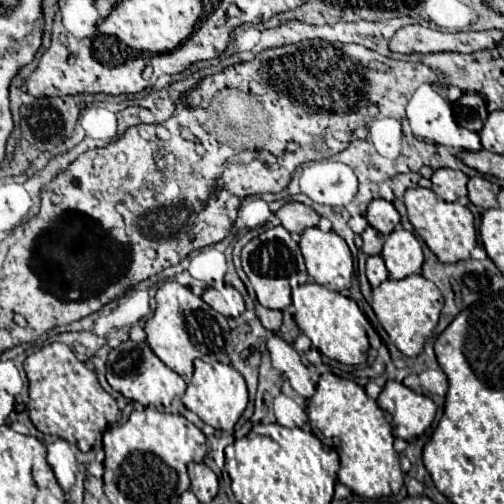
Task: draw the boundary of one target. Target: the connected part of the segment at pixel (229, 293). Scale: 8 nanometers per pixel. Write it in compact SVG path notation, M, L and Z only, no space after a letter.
M225 286L223 290L215 290L215 288L207 288L201 296L213 310L217 310L219 314L223 314L225 318L237 318L245 312L245 302L241 298L241 294L231 288Z

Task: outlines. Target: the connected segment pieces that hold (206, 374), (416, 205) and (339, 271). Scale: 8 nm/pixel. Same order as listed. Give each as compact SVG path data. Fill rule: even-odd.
M195 360L195 374L187 384L187 392L183 396L183 404L195 412L205 424L219 430L233 430L235 422L241 418L247 406L247 384L243 376L229 364L207 364L203 360Z
M417 186L405 192L405 208L415 232L425 240L425 244L439 258L439 262L451 264L469 258L469 252L477 244L477 230L475 230L475 218L467 206L461 206L459 202L449 204L445 200L439 200L433 190Z
M307 228L301 234L299 248L303 252L303 258L305 258L305 264L307 264L307 272L317 284L325 286L327 290L335 290L335 292L341 292L341 290L351 286L353 254L351 254L347 242L341 236L337 236L333 230L331 232L323 232L319 228Z

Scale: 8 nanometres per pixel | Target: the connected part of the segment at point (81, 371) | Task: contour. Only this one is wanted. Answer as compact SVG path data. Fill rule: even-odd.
M53 342L53 344L43 346L41 350L37 350L35 354L31 354L29 358L25 359L23 369L27 376L28 393L29 398L31 398L27 404L27 410L31 422L35 424L35 428L39 432L63 438L71 444L75 442L81 452L89 452L95 445L97 438L109 428L109 422L119 422L121 420L121 410L119 410L115 398L109 396L101 388L101 384L97 380L97 374L93 370L89 370L81 360L77 360L73 348L69 348L67 344Z

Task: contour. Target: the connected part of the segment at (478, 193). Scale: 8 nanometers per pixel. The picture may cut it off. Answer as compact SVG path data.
M481 176L469 178L467 188L469 188L469 200L477 208L489 210L489 208L495 208L497 206L497 192L499 192L499 188L495 184L491 184L489 180L485 180Z

